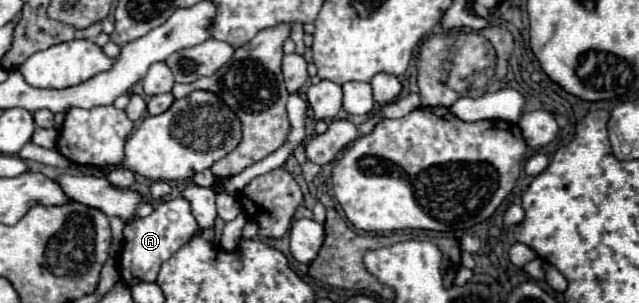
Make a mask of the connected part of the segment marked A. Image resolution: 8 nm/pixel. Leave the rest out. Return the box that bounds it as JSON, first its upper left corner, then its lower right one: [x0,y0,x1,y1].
[121,198,197,286]

